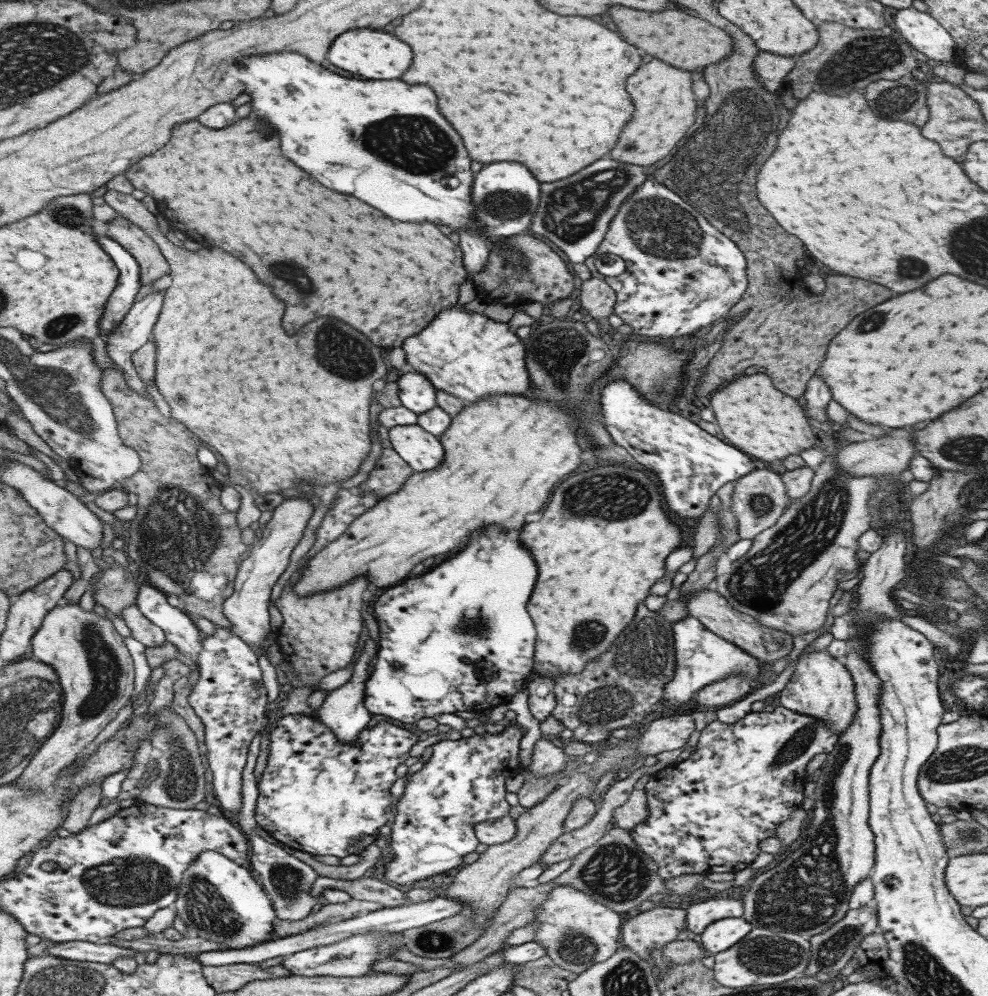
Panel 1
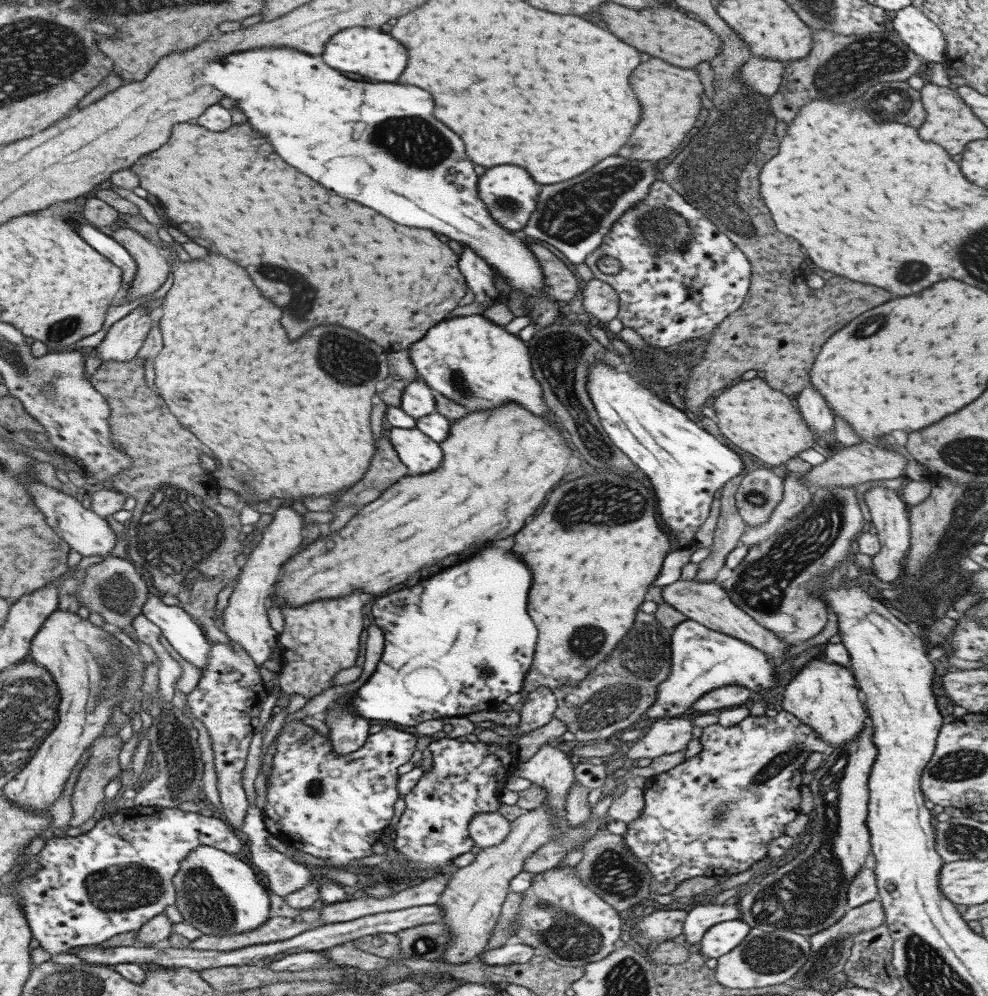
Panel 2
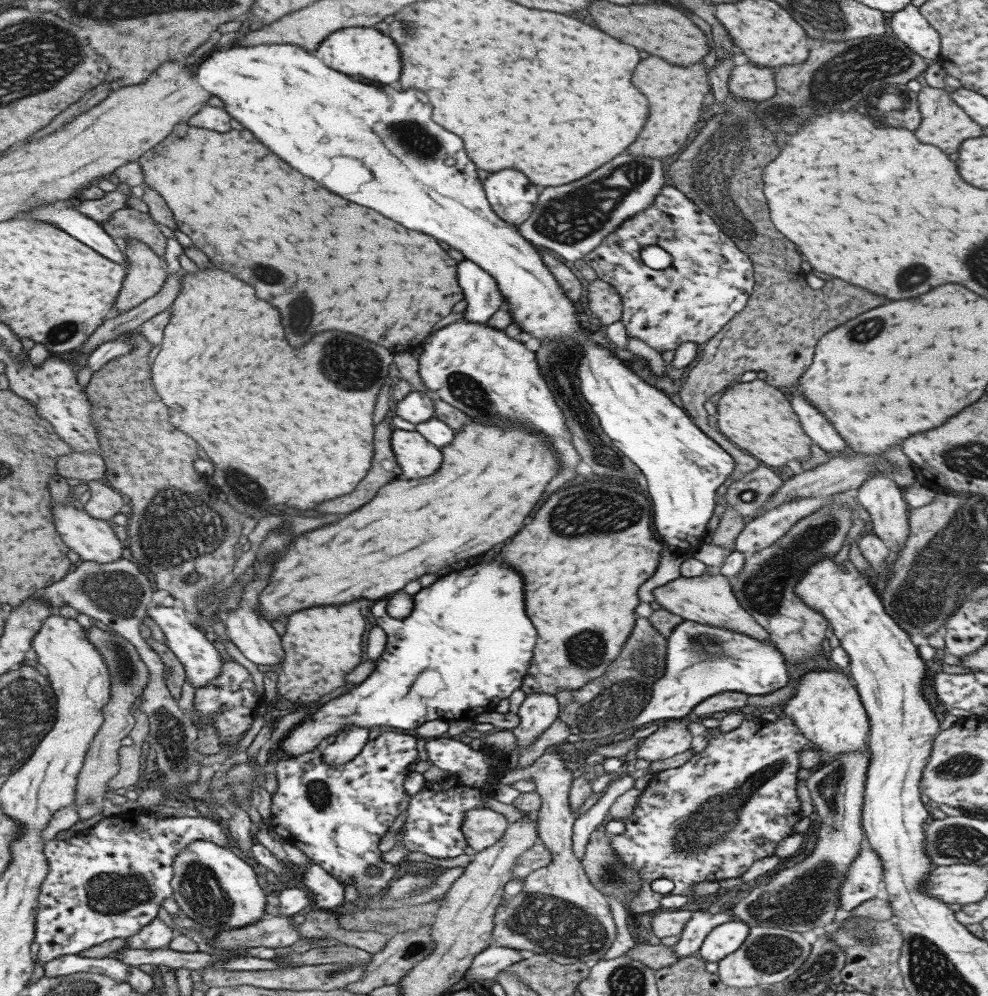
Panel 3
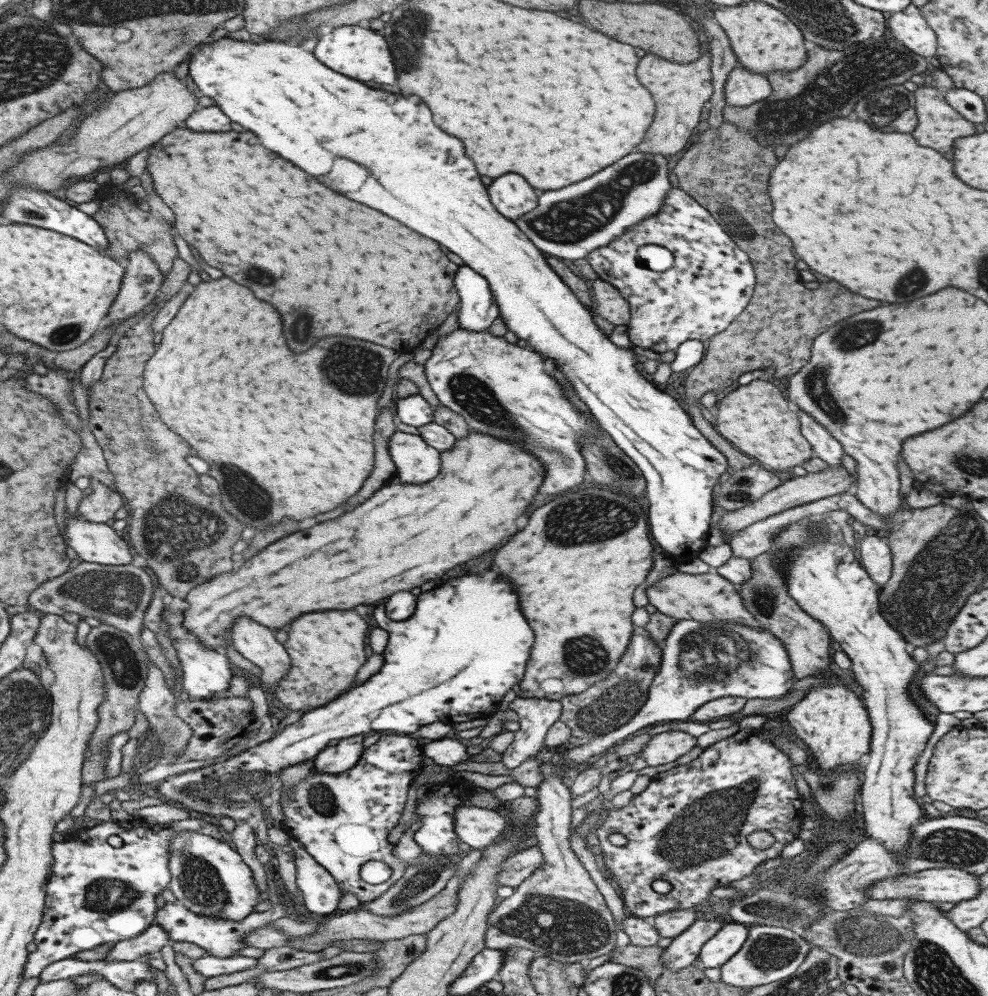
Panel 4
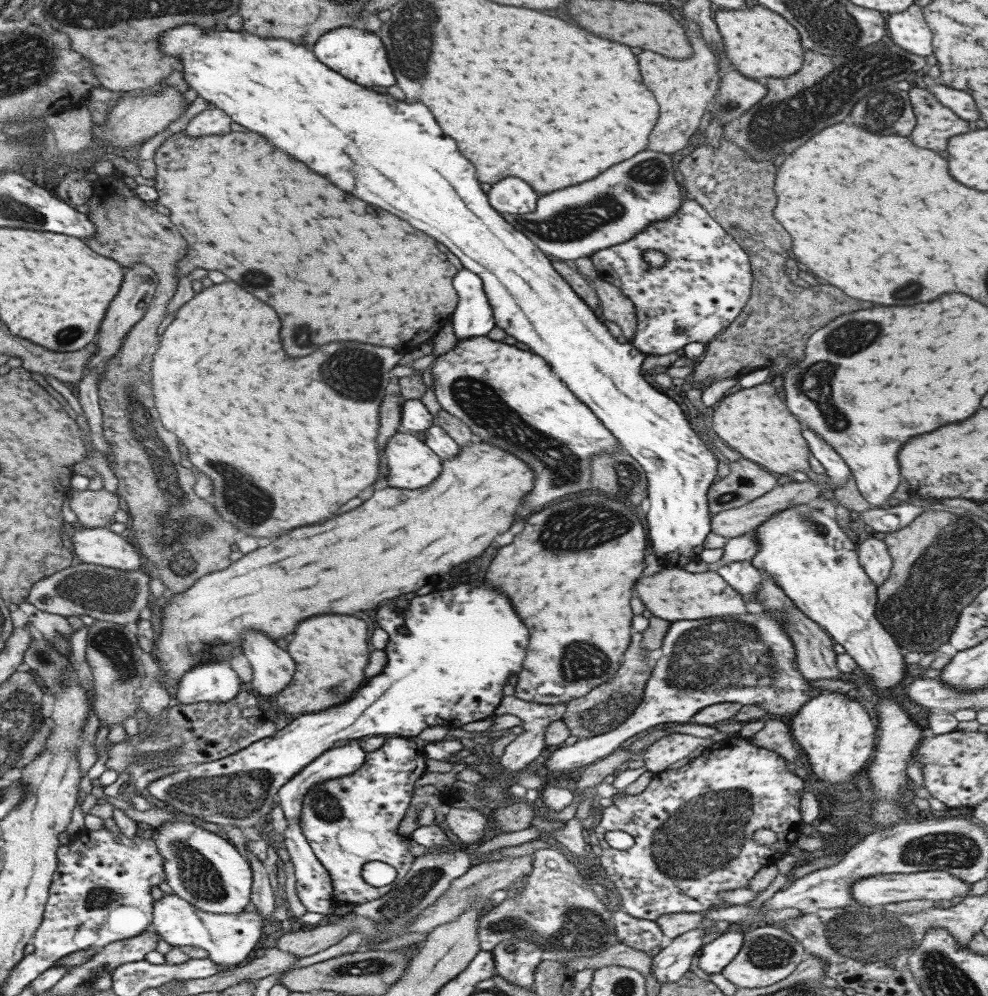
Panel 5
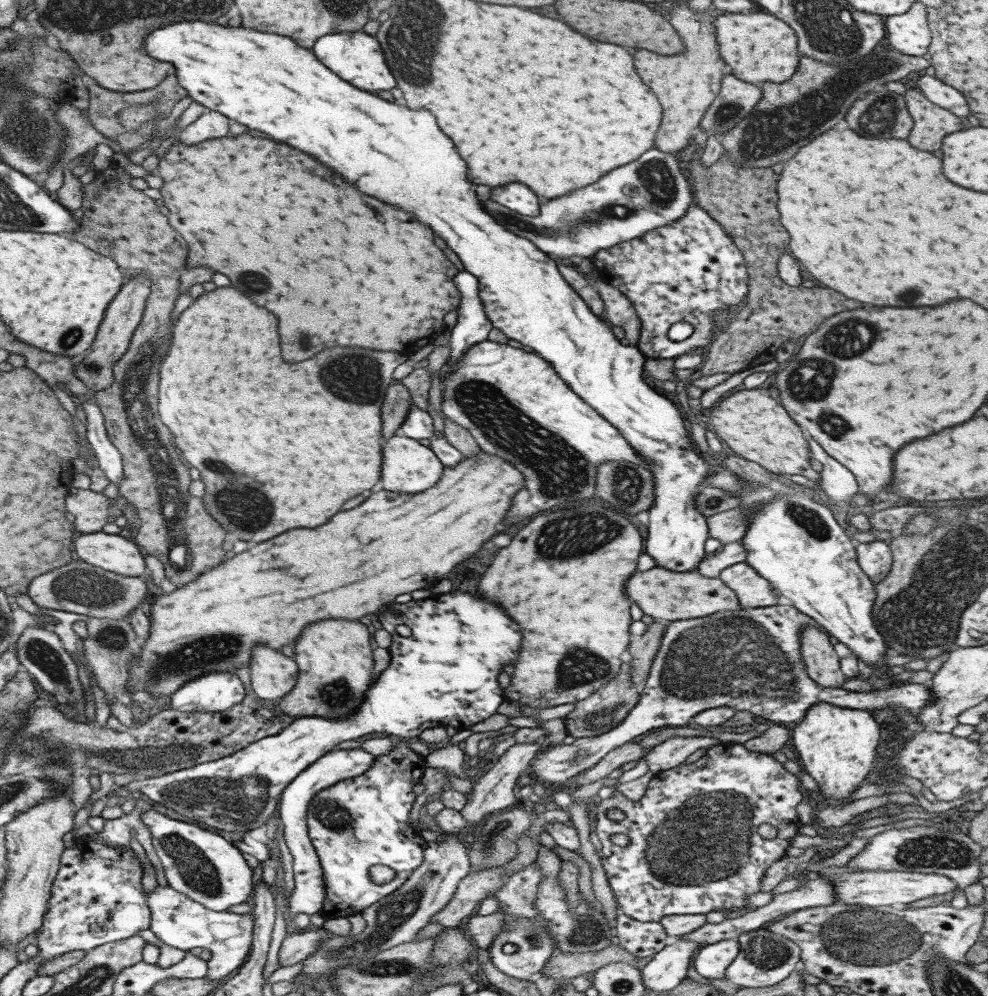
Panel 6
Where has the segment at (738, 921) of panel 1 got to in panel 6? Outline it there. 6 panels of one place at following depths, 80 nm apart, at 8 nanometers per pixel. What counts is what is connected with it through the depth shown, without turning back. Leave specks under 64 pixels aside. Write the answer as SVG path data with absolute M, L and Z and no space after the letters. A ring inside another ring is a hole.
M737 939L719 940L701 946L693 960L695 972L708 979L723 978L725 969L737 956L739 947Z

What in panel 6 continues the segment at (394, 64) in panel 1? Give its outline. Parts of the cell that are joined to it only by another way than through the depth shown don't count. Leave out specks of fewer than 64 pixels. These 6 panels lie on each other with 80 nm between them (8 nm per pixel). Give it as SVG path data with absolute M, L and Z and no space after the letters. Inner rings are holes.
M339 32L339 34L327 34L317 37L313 43L313 54L321 64L325 64L333 74L341 76L345 82L353 84L355 88L367 90L367 92L379 92L379 90L391 90L395 86L393 76L389 74L389 68L385 66L380 44L371 38L371 35L359 32Z

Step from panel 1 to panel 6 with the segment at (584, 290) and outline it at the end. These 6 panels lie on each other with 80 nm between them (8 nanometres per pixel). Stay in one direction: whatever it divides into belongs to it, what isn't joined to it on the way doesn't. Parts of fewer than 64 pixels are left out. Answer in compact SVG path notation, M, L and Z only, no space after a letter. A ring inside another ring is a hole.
M599 279L595 280L594 288L603 302L603 321L608 325L621 328L625 344L635 346L640 331L640 323L629 300L621 295L621 292L618 292L613 286Z

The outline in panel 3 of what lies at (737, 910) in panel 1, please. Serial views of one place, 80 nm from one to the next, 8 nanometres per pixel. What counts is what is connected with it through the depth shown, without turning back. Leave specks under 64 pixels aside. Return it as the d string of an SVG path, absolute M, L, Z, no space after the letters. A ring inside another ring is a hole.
M728 907L721 909L717 914L709 914L709 912L692 912L689 922L684 925L680 932L680 939L671 948L679 959L692 955L699 950L700 944L709 931L716 926L732 921L733 918L728 911Z

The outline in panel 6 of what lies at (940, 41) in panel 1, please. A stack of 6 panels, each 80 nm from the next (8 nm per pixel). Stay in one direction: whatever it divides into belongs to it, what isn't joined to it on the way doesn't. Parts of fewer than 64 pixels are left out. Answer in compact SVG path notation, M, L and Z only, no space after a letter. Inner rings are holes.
M915 1L903 14L887 16L884 29L892 49L909 56L927 52L932 32L926 19L926 6Z

